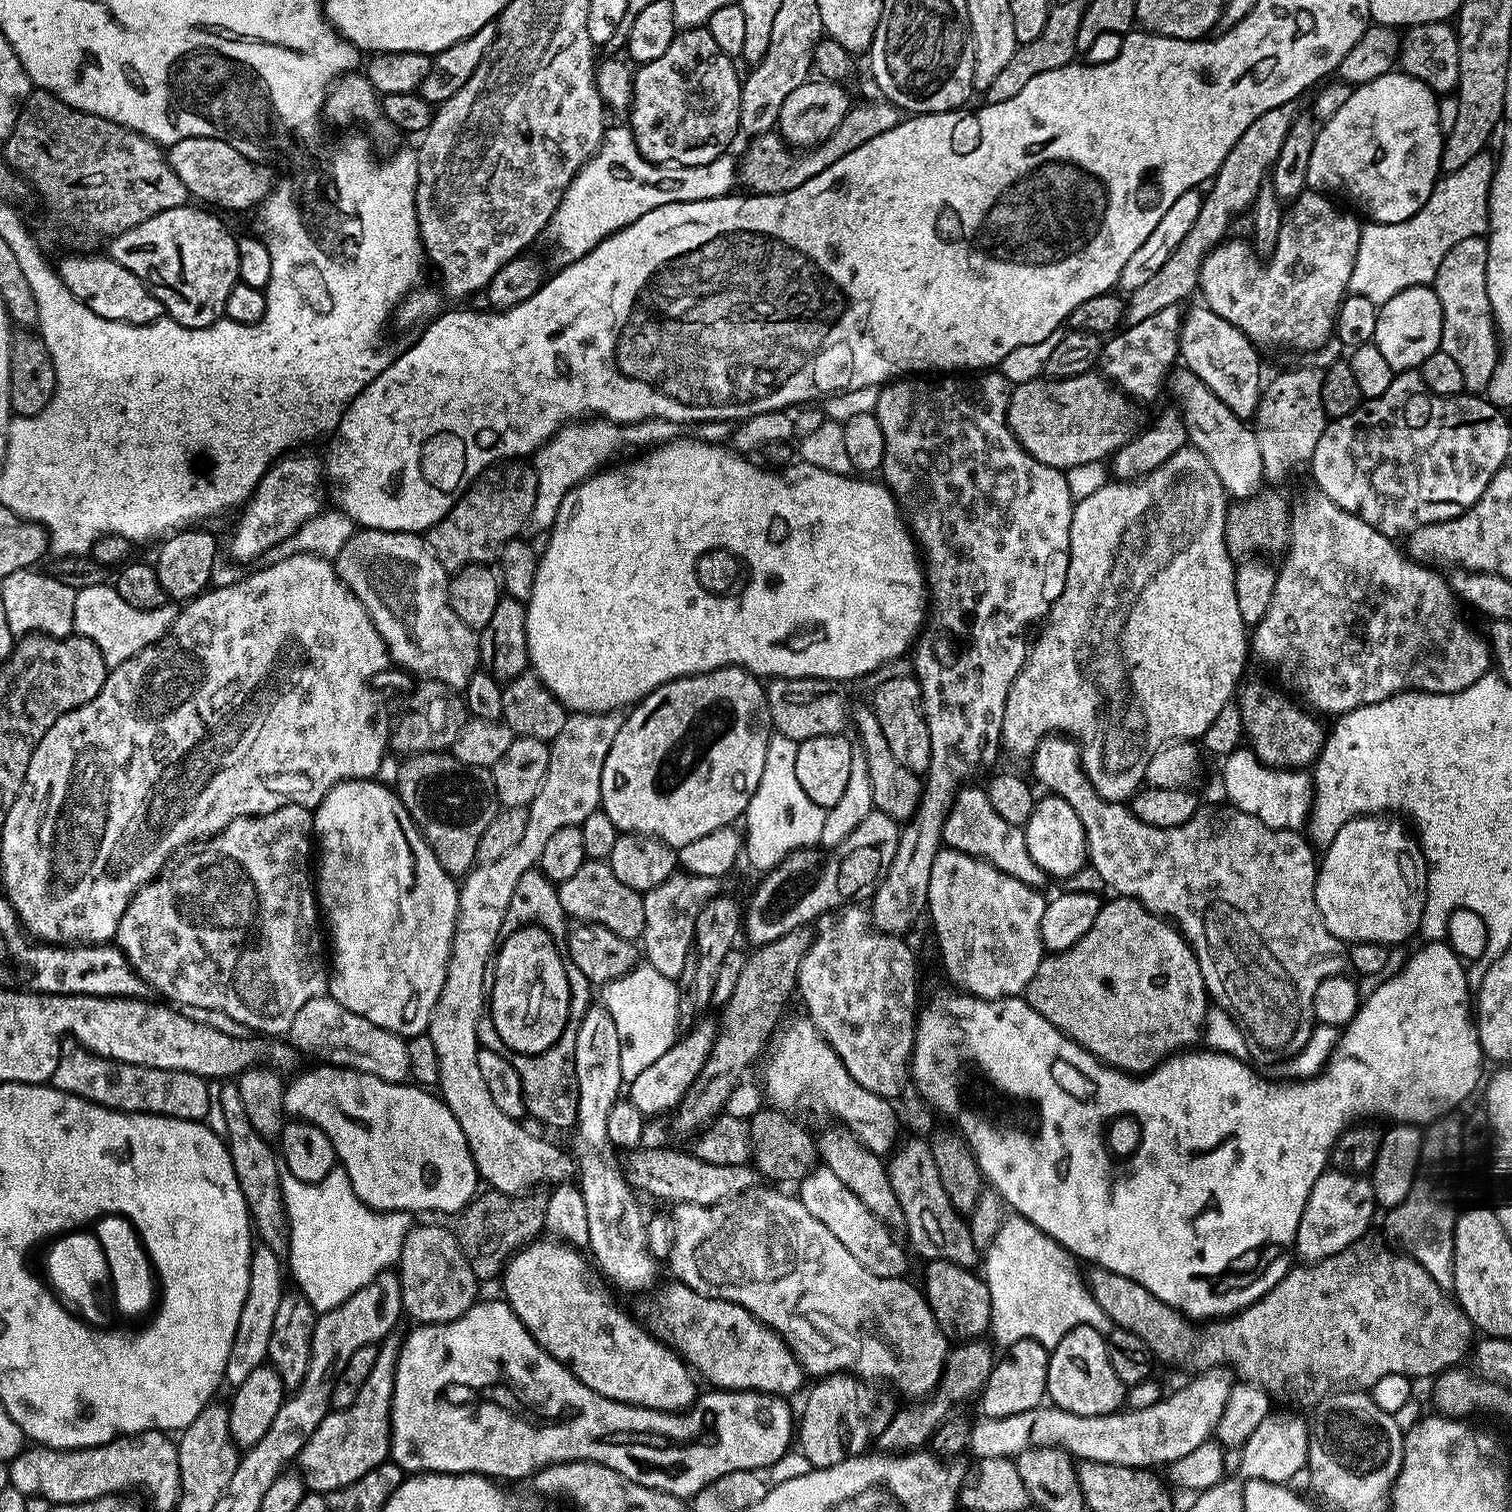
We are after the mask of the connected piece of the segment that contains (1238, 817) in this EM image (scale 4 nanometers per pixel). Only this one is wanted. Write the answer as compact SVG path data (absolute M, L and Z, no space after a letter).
M1063 734L1045 736L1044 739L1040 740L1038 746L1032 751L1030 763L1032 763L1033 776L1031 776L1031 779L1037 785L1040 783L1042 787L1048 788L1044 790L1047 790L1051 795L1065 799L1070 804L1071 809L1078 814L1078 818L1081 819L1082 830L1085 831L1087 863L1094 870L1098 870L1105 889L1111 890L1113 888L1113 893L1116 896L1128 896L1131 900L1138 901L1139 904L1146 906L1156 915L1167 917L1171 923L1180 929L1180 933L1184 935L1184 939L1187 940L1188 945L1192 947L1198 958L1198 966L1202 970L1202 978L1204 985L1208 987L1209 997L1219 1007L1231 1012L1235 1017L1236 1025L1240 1027L1246 1038L1249 1057L1253 1061L1261 1060L1264 1064L1272 1064L1275 1060L1282 1059L1283 1056L1292 1056L1295 1052L1302 1051L1312 1040L1312 1028L1314 1029L1316 1018L1314 1014L1314 994L1318 990L1318 985L1326 978L1341 975L1346 968L1345 941L1339 940L1334 934L1330 934L1330 930L1318 910L1318 902L1316 901L1318 856L1313 845L1299 831L1291 828L1272 829L1256 816L1244 813L1242 810L1224 802L1212 804L1209 808L1197 807L1196 813L1186 822L1182 822L1182 826L1174 826L1173 828L1146 826L1146 822L1137 818L1127 803L1107 800L1102 798L1102 794L1098 794L1098 790L1094 790L1094 786L1088 775L1084 773L1084 767L1080 761L1079 744Z

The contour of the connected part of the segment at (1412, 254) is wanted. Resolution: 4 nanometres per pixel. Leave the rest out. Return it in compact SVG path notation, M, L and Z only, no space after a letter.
M1479 152L1462 170L1454 170L1437 179L1430 198L1406 222L1378 224L1368 222L1361 227L1358 254L1350 274L1348 292L1368 298L1377 306L1385 304L1394 294L1419 284L1431 285L1436 279L1442 258L1465 238L1484 236L1488 231L1488 195L1494 171L1493 157Z

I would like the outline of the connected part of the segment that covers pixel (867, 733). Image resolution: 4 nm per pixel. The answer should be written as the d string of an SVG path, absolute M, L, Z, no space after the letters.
M853 703L850 708L850 724L852 728L856 727L855 739L858 741L859 748L866 754L866 766L870 770L870 791L874 794L875 811L886 814L897 822L911 820L920 804L921 777L915 772L906 770L906 766L902 766L902 762L898 762L898 758L890 754L890 745L886 743L886 738L882 734L882 726L878 726L878 718L874 714L871 703Z

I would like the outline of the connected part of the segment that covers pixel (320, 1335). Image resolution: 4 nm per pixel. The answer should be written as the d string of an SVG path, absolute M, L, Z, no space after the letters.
M389 1270L379 1272L369 1284L358 1290L358 1294L350 1294L342 1306L319 1313L312 1335L310 1366L306 1370L306 1378L302 1378L300 1385L291 1394L296 1400L316 1400L316 1416L326 1418L332 1408L334 1382L342 1366L350 1362L350 1354L354 1354L354 1350L361 1346L379 1345L397 1327L396 1323L403 1312L400 1278L395 1271Z

